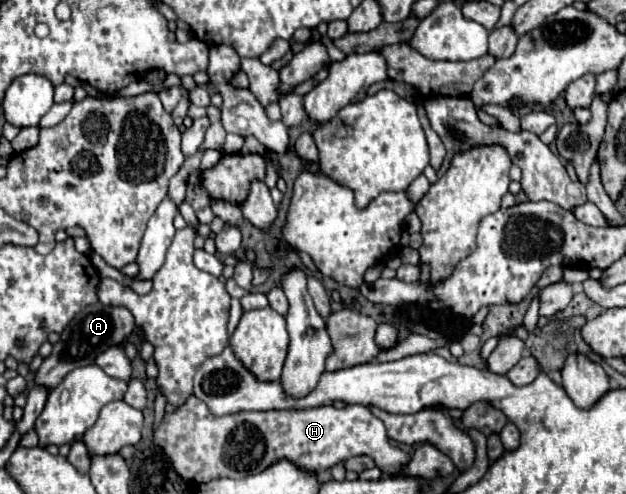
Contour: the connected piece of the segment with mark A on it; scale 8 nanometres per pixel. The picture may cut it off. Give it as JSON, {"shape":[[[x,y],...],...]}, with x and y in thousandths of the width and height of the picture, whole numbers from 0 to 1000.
{"shape":[[[155,611],[133,623],[133,632],[126,632],[126,640],[120,640],[120,648],[113,648],[113,656],[97,672],[97,688],[85,700],[81,721],[69,729],[62,753],[56,757],[56,773],[88,785],[113,749],[149,737],[149,729],[161,713],[168,713],[168,704],[196,696],[212,676],[212,668],[216,644],[200,619],[165,619],[161,611]]]}

